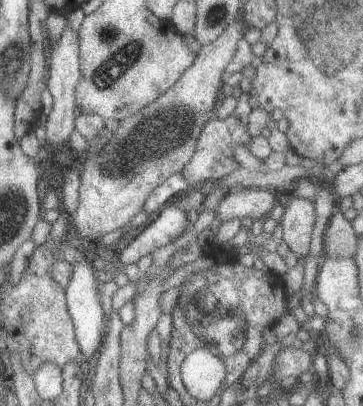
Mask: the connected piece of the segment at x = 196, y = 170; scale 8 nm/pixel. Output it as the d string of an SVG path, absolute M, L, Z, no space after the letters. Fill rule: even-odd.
M243 92L236 99L234 110L223 120L213 118L207 120L202 126L202 130L196 140L193 155L180 171L183 178L189 182L190 186L198 186L199 183L209 180L211 183L225 177L238 167L233 158L233 150L236 146L247 148L247 142L250 142L251 136L247 134L247 115L251 110L247 102L248 94Z

